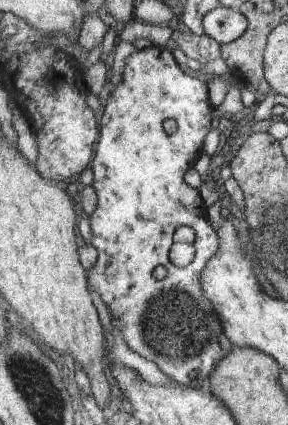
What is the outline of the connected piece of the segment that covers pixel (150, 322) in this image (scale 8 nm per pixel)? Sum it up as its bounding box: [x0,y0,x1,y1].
[89,45,224,388]

